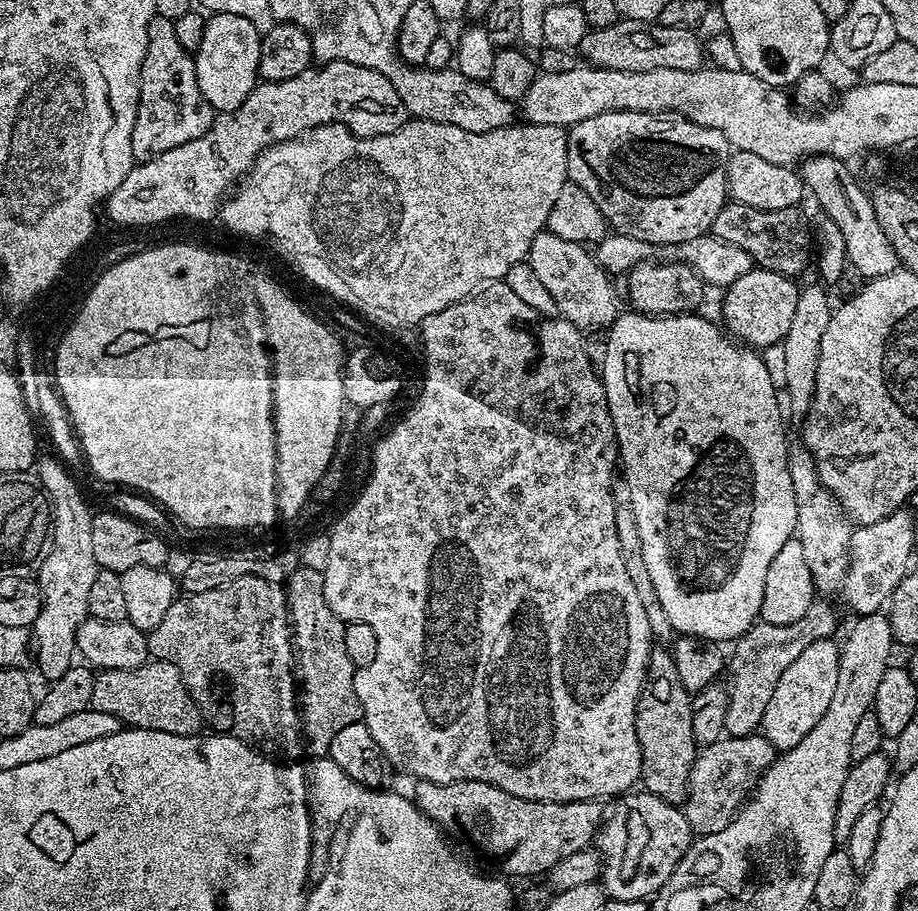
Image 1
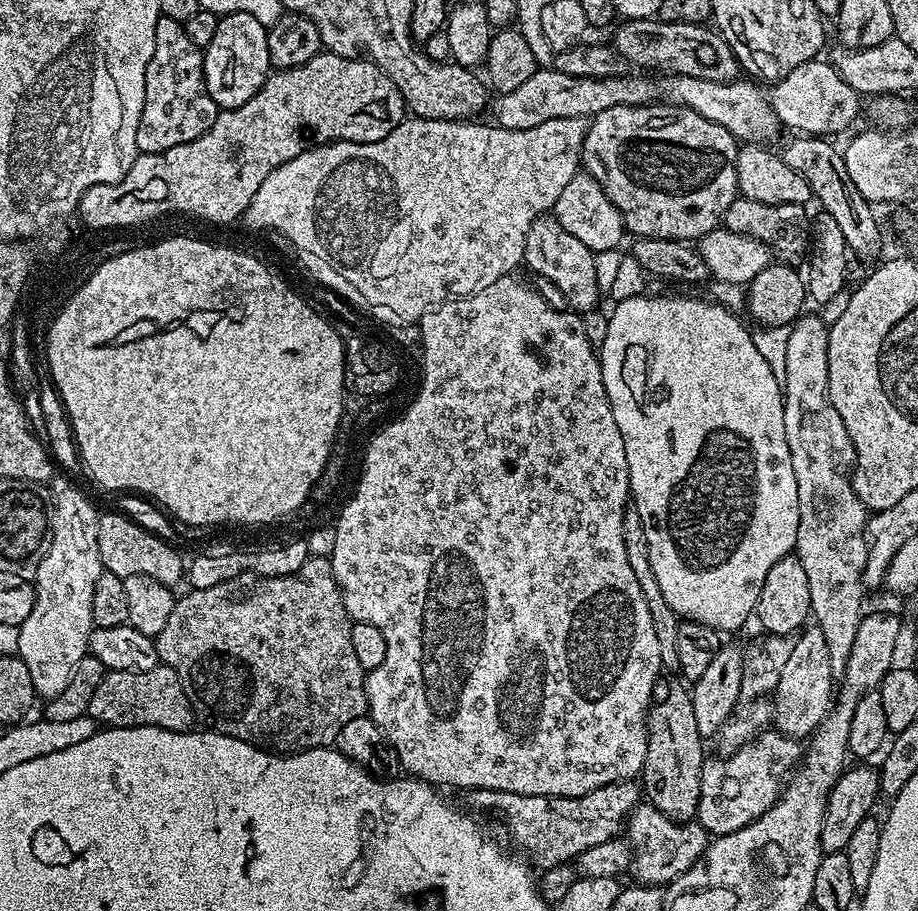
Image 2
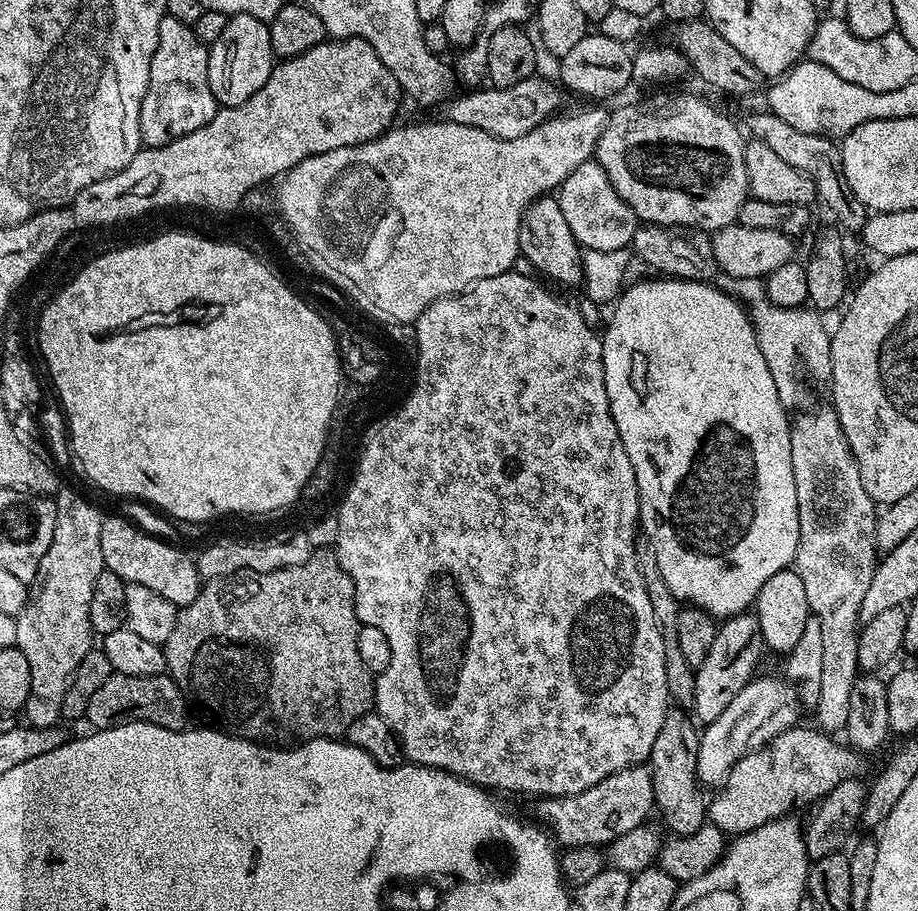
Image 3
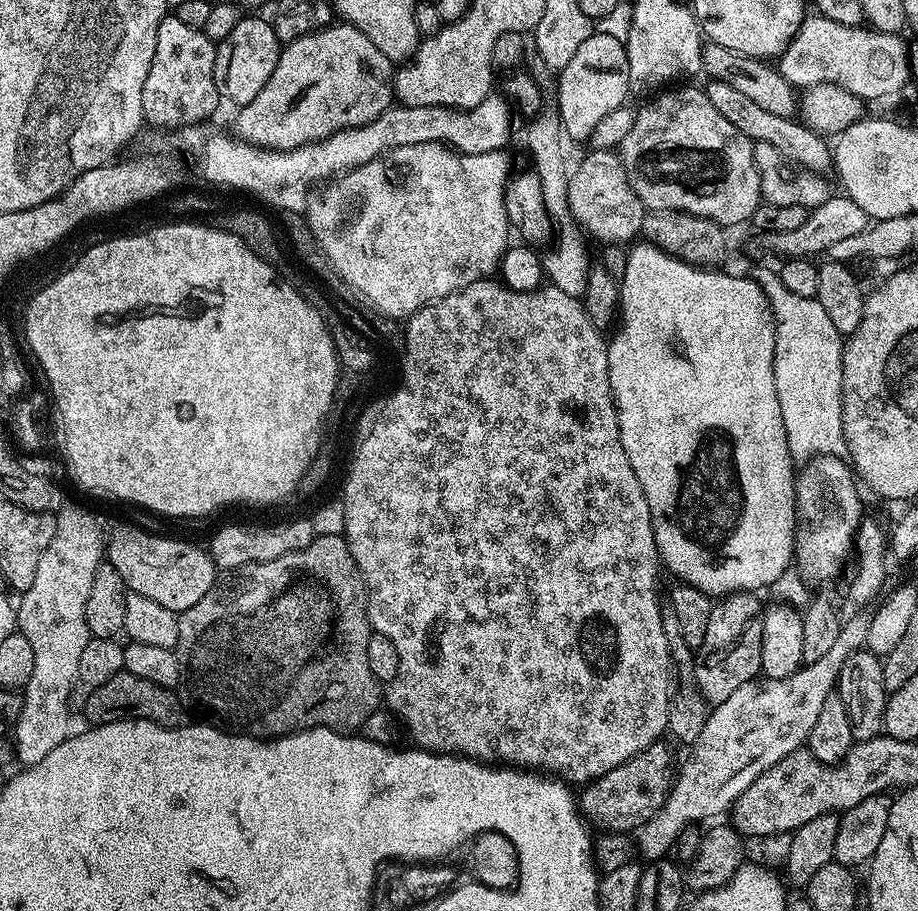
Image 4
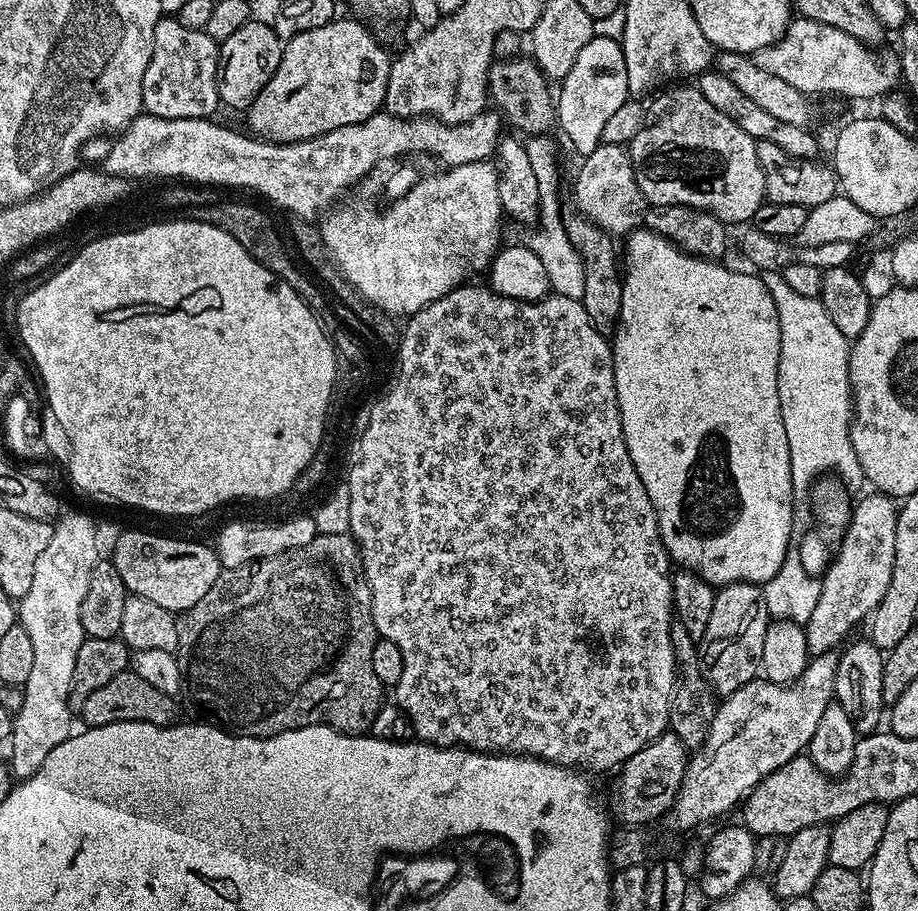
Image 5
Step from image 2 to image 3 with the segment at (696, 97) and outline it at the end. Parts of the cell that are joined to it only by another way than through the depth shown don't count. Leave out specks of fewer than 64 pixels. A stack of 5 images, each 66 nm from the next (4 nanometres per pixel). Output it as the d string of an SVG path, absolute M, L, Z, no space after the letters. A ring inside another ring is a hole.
M539 75L530 77L526 82L518 82L518 86L494 88L491 86L472 90L469 96L453 98L443 105L442 116L445 120L453 120L455 124L465 124L483 132L489 132L498 138L522 138L530 134L543 122L561 111L561 89L548 80L540 80ZM484 88L484 89L483 89ZM480 91L481 92L476 92ZM560 91L560 92L559 92Z

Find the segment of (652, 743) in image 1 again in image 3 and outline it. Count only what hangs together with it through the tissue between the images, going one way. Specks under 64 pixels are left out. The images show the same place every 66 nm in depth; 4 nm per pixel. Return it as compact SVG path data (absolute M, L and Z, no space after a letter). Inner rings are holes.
M669 707L662 718L662 730L658 730L658 738L654 738L650 767L656 799L654 808L658 816L660 812L663 827L668 827L672 836L689 836L706 823L706 796L700 793L702 785L696 778L699 745L700 732L693 717L683 707Z

